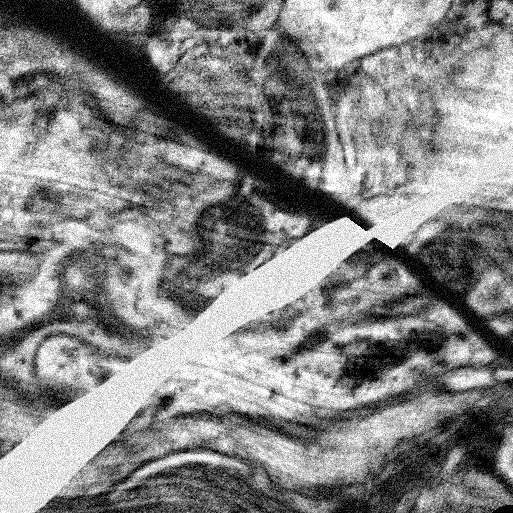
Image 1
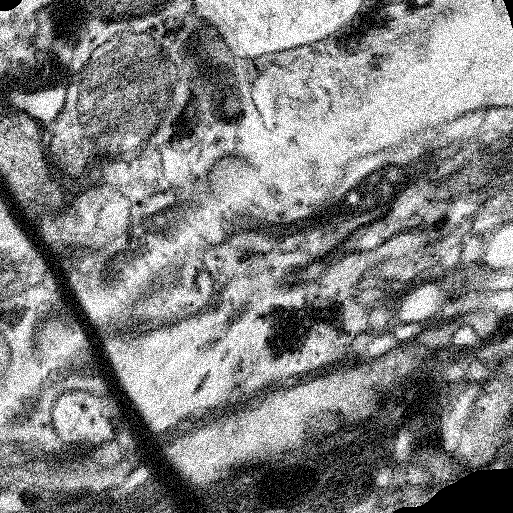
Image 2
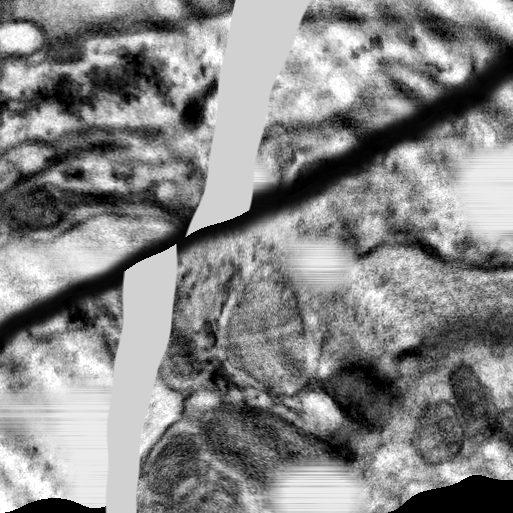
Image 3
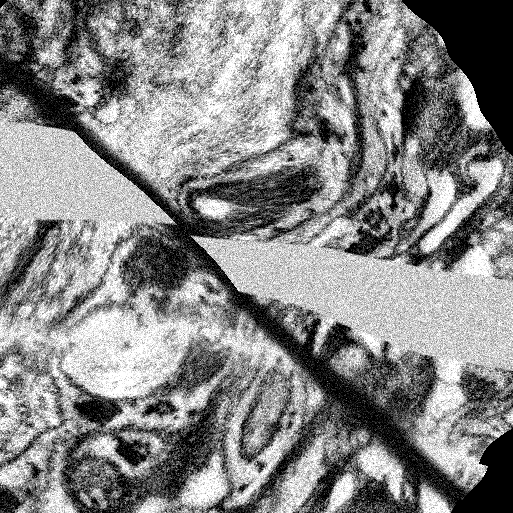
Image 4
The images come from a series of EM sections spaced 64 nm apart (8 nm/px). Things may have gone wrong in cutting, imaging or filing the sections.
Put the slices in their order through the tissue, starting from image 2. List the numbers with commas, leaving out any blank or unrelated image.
2, 1, 3, 4

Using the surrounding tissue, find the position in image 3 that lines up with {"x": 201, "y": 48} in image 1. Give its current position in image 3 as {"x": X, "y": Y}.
{"x": 275, "y": 393}

